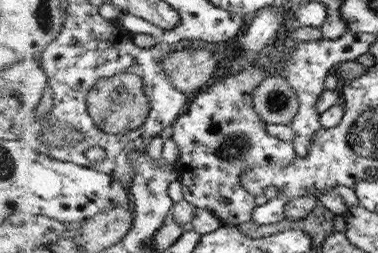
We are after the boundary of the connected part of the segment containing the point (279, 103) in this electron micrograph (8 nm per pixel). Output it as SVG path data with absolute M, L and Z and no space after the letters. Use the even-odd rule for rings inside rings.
M281 74L271 75L255 93L255 108L271 124L287 124L299 108L297 94L286 84Z

